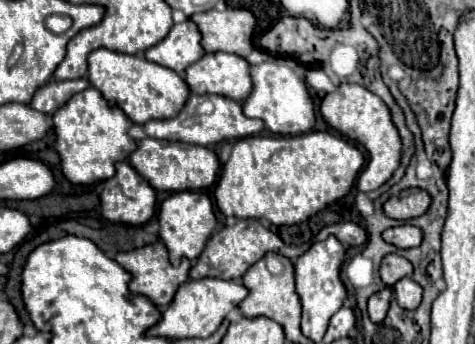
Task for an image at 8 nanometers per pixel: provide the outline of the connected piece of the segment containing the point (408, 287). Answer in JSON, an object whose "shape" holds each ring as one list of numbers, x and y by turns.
{"shape":[[410,277,400,279,396,283,396,301,402,309,416,309,422,303,422,287]]}

